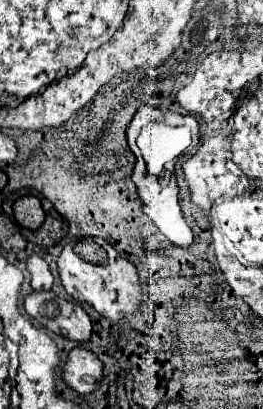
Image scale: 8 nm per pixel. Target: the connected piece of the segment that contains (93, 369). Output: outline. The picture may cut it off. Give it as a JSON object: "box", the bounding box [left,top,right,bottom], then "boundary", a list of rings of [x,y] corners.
{"box":[61,347,103,393],"boundary":[[[75,347],[69,351],[61,379],[77,393],[91,393],[95,391],[97,383],[103,377],[101,361],[87,349]]]}

